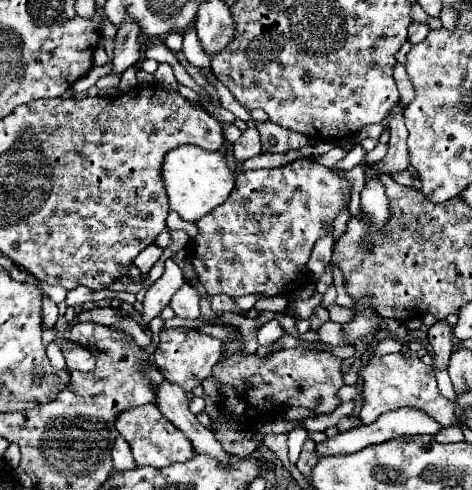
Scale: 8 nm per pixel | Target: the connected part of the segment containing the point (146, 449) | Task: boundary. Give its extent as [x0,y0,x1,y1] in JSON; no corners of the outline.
[115,403,195,467]

